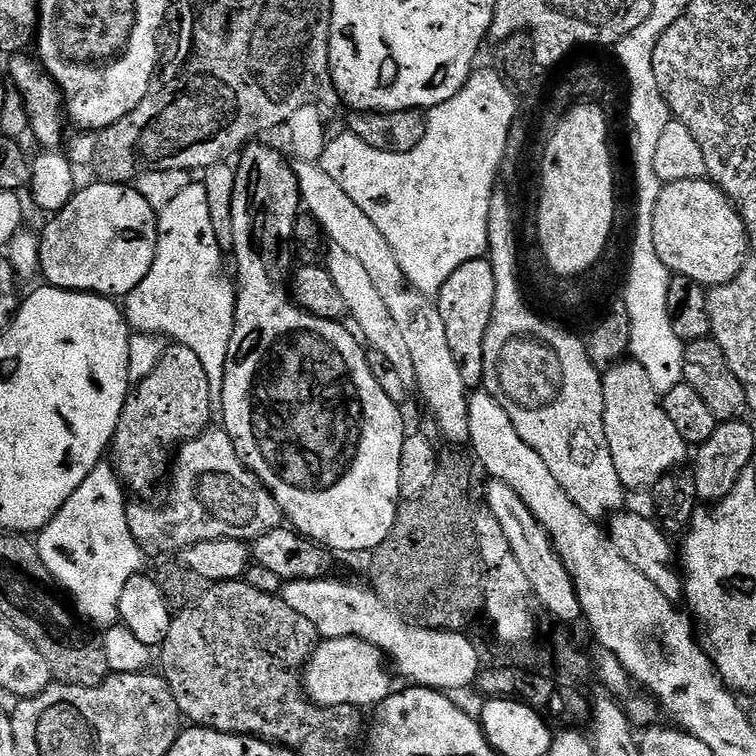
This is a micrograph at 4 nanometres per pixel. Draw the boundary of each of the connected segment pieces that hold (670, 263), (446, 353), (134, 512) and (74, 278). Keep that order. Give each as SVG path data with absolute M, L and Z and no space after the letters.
M691 180L690 182L674 182L663 185L659 189L660 196L655 197L656 205L652 211L652 233L654 234L654 250L658 258L668 267L669 273L694 278L694 282L705 286L724 284L738 274L750 255L748 232L744 229L744 220L732 207L731 200L717 188L711 180Z
M300 158L295 161L296 185L300 191L300 203L307 215L313 216L320 224L325 237L335 247L346 250L348 254L358 258L366 269L374 287L388 307L390 318L398 325L406 346L410 349L410 359L414 362L416 375L415 391L420 392L430 415L436 419L436 428L445 436L452 446L464 446L469 443L470 416L468 414L468 397L470 389L462 382L462 374L458 374L458 365L454 363L454 353L450 350L450 341L446 335L446 326L442 322L442 314L438 310L435 299L419 292L406 278L402 266L398 266L398 258L386 242L384 232L362 214L358 202L322 170L315 159Z
M209 426L198 438L179 445L170 464L171 480L164 508L151 508L148 502L129 503L128 525L145 553L183 550L198 542L222 538L255 542L259 536L281 527L278 502L241 462L223 427Z
M95 183L77 189L67 206L55 213L43 232L41 230L38 238L40 274L46 278L45 283L49 287L91 292L109 298L127 298L134 286L150 274L156 253L158 212L150 206L150 202L146 202L146 198L142 198L142 194L138 194L134 186Z

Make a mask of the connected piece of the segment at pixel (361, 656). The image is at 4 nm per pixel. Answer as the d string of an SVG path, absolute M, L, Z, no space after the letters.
M362 638L321 639L313 650L308 663L304 665L302 683L309 700L324 708L350 704L361 710L379 706L394 691L392 680L388 677L386 657L370 642Z

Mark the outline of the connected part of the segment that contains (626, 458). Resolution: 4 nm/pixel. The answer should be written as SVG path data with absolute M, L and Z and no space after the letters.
M625 358L618 364L612 365L602 376L604 382L604 433L606 442L610 446L610 458L614 458L614 470L618 470L618 478L625 489L640 488L636 490L651 489L667 472L673 471L684 459L689 459L690 445L684 441L682 434L670 418L666 418L666 410L662 403L661 393L650 382L646 370L637 360Z

